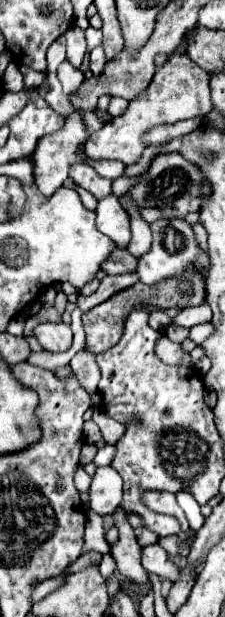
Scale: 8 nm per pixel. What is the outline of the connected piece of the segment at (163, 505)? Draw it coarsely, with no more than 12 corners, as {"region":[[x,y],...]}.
{"region":[[144,493],[144,503],[156,511],[178,517],[182,531],[190,529],[174,493]]}

